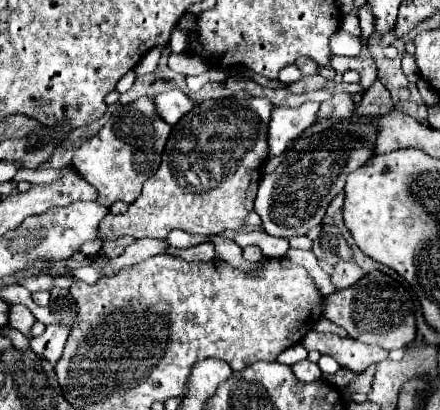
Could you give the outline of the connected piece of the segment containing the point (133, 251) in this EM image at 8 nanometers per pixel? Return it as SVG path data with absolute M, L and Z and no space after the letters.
M139 239L139 241L133 241L119 257L109 259L109 263L101 271L101 277L115 275L115 273L119 273L125 267L137 265L137 263L141 263L141 261L153 257L153 255L159 255L167 247L169 245L165 241L155 241L155 239Z

